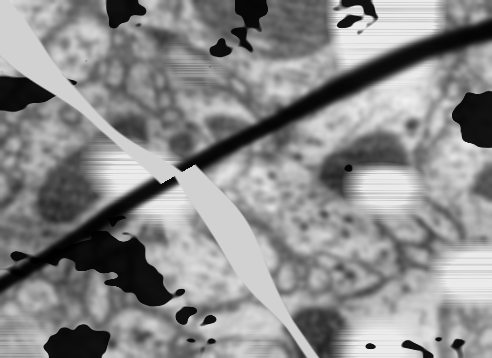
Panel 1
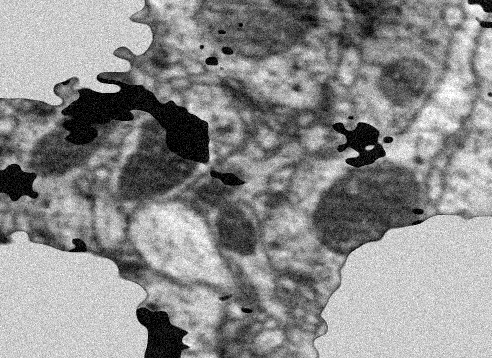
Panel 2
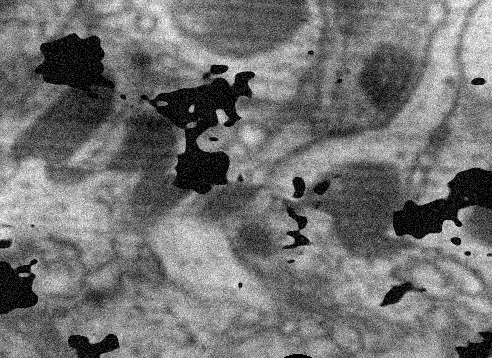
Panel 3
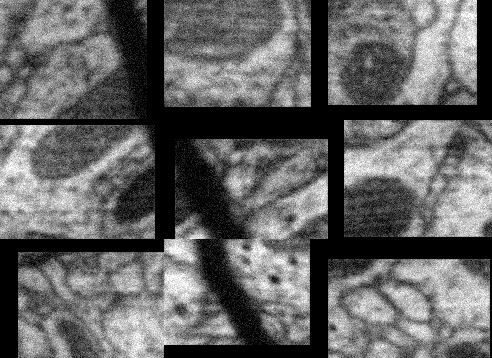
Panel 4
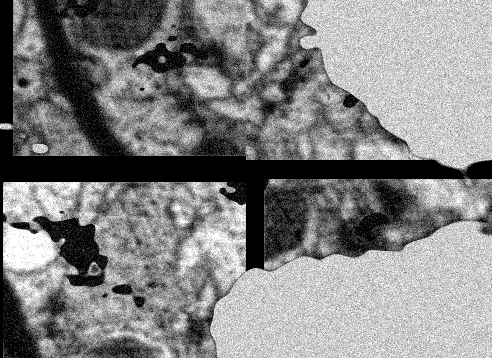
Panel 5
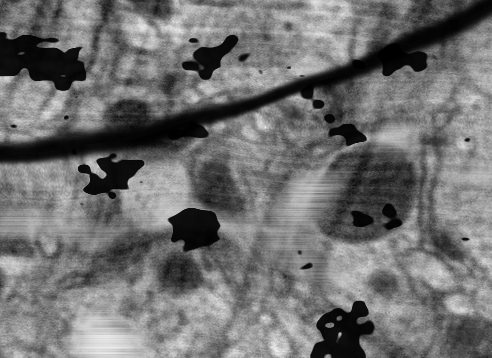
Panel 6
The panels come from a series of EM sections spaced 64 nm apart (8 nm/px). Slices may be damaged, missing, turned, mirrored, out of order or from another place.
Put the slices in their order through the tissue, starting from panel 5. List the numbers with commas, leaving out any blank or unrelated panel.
5, 6, 2, 3, 4, 1

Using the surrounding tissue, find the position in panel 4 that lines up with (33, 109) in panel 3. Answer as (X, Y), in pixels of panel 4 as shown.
(59, 101)

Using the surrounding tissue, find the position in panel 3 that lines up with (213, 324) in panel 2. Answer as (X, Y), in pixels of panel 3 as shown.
(230, 329)

